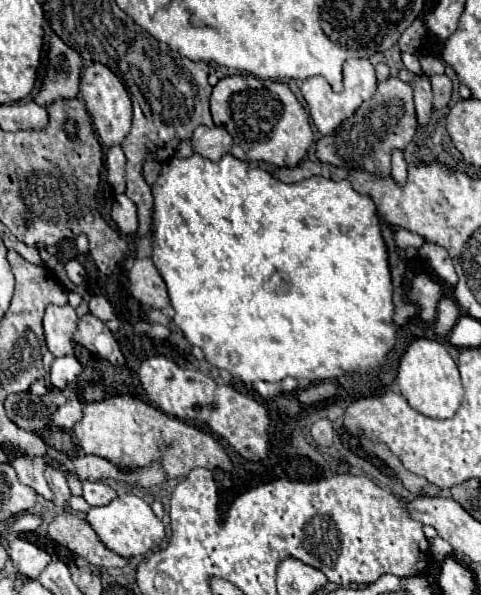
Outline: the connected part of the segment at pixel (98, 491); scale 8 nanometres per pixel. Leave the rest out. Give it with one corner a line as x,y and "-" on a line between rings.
83,482
83,498
91,504
91,506
107,506
107,502
111,502
111,498
115,498
117,492
101,482

